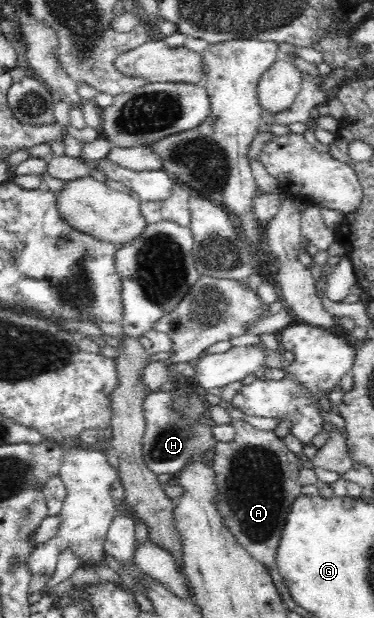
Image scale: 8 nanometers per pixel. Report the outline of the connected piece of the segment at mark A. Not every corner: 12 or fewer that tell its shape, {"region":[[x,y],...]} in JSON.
{"region":[[232,419],[214,504],[269,568],[303,486],[274,430]]}

